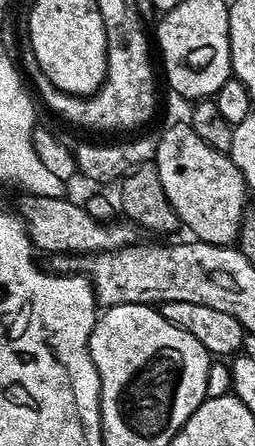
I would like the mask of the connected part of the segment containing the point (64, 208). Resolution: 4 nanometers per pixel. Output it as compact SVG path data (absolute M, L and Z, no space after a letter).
M67 196L62 197L33 197L23 198L25 201L18 208L24 228L28 231L28 238L32 240L37 250L45 249L48 255L54 253L71 253L83 255L85 253L101 253L107 249L122 249L137 240L137 230L131 224L116 225L105 224L94 219L85 211L83 204L68 201Z

